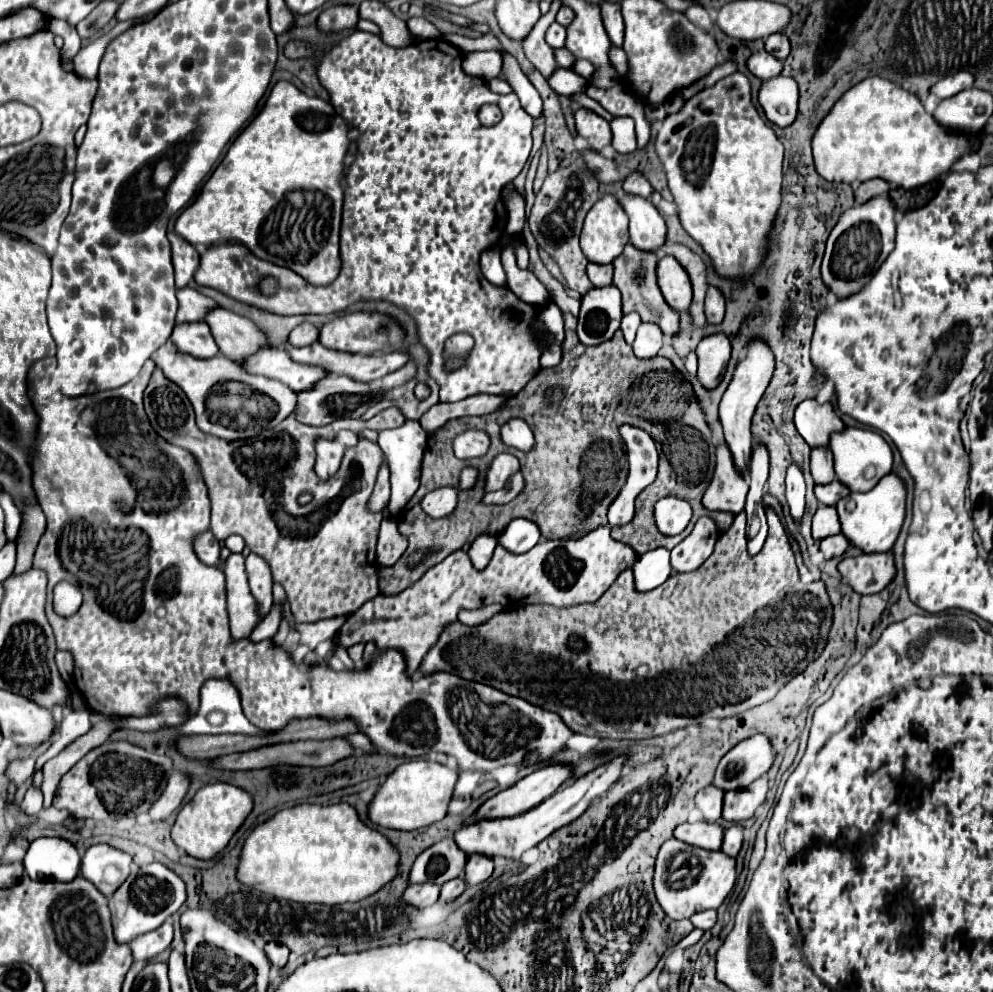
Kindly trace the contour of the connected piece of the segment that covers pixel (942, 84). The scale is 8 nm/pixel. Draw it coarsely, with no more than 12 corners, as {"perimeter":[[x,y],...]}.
{"perimeter":[[955,72],[931,88],[937,98],[971,88],[969,72]]}

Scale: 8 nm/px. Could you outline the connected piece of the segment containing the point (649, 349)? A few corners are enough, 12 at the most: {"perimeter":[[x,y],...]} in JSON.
{"perimeter":[[643,322],[633,342],[639,358],[657,356],[663,332],[653,322]]}

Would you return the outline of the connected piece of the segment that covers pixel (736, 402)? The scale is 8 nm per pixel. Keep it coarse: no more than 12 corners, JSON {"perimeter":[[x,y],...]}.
{"perimeter":[[755,336],[719,406],[735,466],[751,456],[755,406],[773,378],[769,342]]}

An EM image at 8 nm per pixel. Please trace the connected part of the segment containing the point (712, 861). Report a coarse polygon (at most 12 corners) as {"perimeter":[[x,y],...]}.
{"perimeter":[[669,838],[653,890],[673,920],[719,908],[735,858]]}

